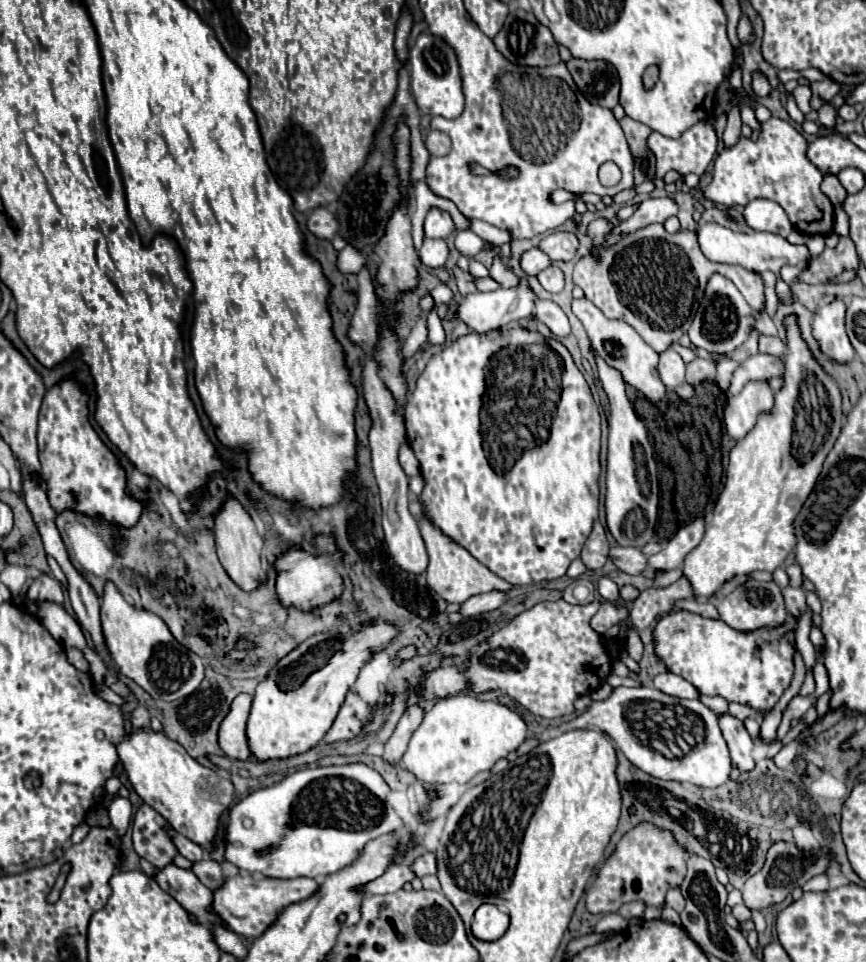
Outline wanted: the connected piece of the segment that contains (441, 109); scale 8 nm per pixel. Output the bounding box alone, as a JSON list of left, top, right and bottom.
[410,33,464,119]

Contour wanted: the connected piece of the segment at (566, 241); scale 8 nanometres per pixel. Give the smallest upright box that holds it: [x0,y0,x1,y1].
[538,233,578,261]

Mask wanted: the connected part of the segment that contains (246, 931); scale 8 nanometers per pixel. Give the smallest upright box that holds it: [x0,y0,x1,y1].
[212,875,318,939]

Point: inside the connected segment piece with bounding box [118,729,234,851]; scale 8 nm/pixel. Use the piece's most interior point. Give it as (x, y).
(186, 794)

